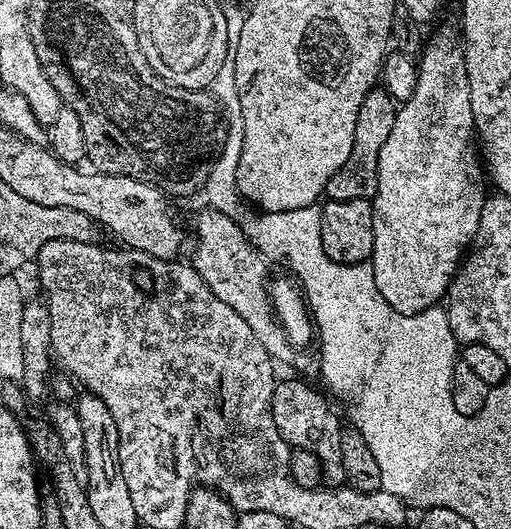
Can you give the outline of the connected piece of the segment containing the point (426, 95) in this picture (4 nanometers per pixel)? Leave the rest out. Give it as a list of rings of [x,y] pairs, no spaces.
[[[443,25],[435,33],[435,38],[428,40],[418,58],[419,74],[417,75],[417,88],[413,91],[413,99],[402,102],[394,114],[392,130],[389,131],[389,139],[385,139],[385,147],[381,147],[381,155],[377,159],[377,191],[371,201],[373,207],[373,251],[369,258],[369,264],[373,271],[373,279],[377,283],[377,291],[399,313],[420,313],[426,309],[434,309],[447,296],[447,289],[455,278],[455,270],[459,268],[471,240],[475,237],[477,223],[481,223],[481,207],[489,196],[488,190],[483,190],[485,185],[485,169],[481,164],[480,154],[477,152],[477,134],[475,120],[473,119],[473,103],[469,99],[469,79],[465,67],[465,55],[460,41],[461,33],[458,28],[451,25]]]

